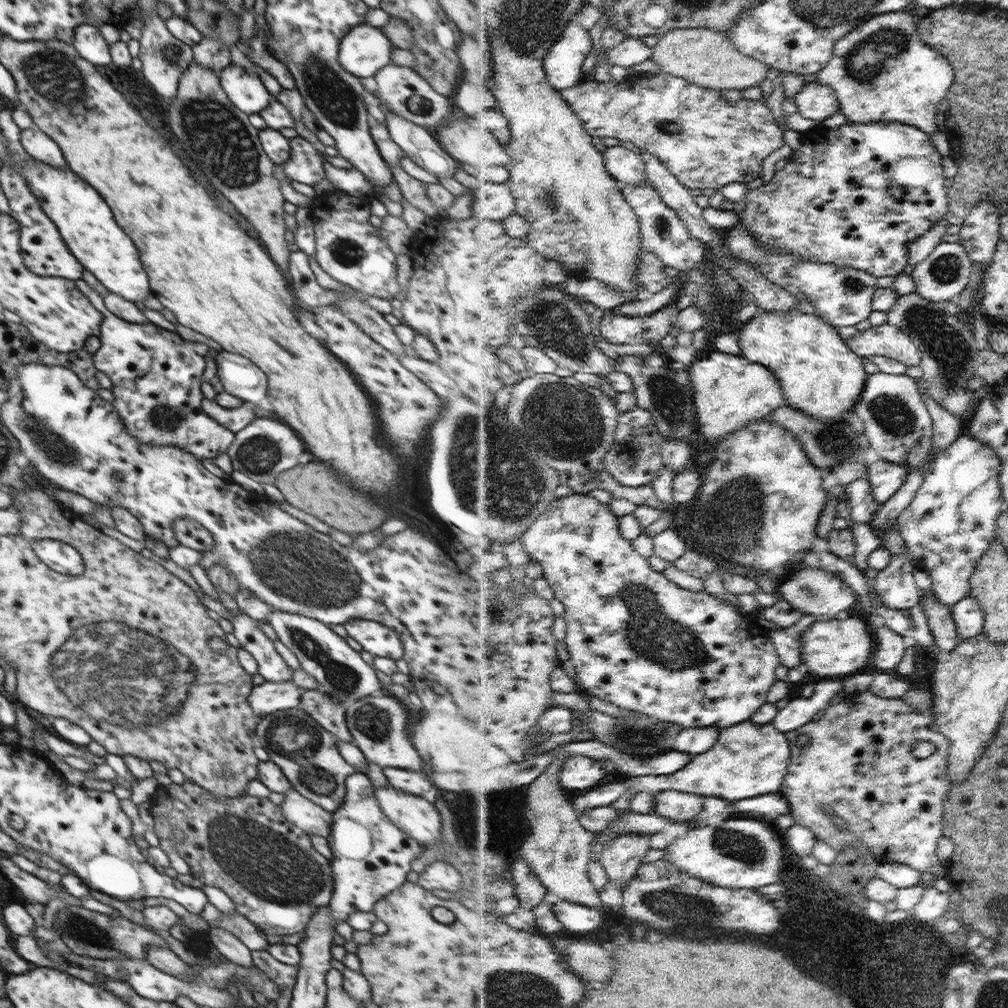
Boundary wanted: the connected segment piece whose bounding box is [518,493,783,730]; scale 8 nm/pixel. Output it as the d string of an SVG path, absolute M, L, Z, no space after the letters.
M575 493L572 496L557 499L523 536L518 555L520 559L531 559L544 566L545 578L549 581L555 596L566 606L564 617L569 624L569 630L565 642L571 654L571 660L578 671L578 678L581 681L580 689L586 694L612 702L621 709L646 713L652 718L659 718L666 722L677 722L684 729L698 726L717 726L720 730L726 729L751 720L764 705L768 704L768 694L772 686L778 682L776 670L780 664L783 664L776 643L772 641L770 630L758 623L756 615L739 613L734 606L710 594L708 590L699 592L687 590L680 584L668 580L662 572L654 570L650 560L634 548L632 539L623 534L621 518L614 514L614 510L608 504L600 502L591 494Z

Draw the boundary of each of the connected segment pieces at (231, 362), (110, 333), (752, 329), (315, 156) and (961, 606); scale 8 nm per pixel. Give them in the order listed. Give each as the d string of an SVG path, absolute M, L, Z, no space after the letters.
M222 351L218 352L215 360L217 376L228 394L236 395L253 405L260 404L266 398L268 380L264 372L258 366L254 366L248 358L241 354Z
M82 278L75 281L76 288L82 292L84 297L88 298L88 301L92 305L94 305L100 312L101 318L103 318L100 323L100 334L97 336L100 339L101 346L93 355L93 363L98 371L104 372L110 377L112 381L112 394L114 396L113 405L115 408L115 412L118 413L118 416L121 417L121 421L124 423L125 429L134 437L137 438L140 442L144 444L151 444L152 446L174 446L176 448L180 448L193 454L197 460L207 460L208 458L216 458L219 454L226 453L230 448L230 445L234 442L235 432L228 430L228 427L222 426L217 420L210 418L202 410L201 402L203 399L203 392L201 389L202 374L204 374L204 368L206 361L204 360L204 356L208 353L210 347L204 343L193 343L192 341L186 341L178 335L178 333L168 331L164 328L158 327L153 323L147 322L146 324L134 324L133 322L126 322L122 320L122 318L118 318L115 314L112 314L104 304L103 297L98 294L97 291L94 291Z
M800 308L792 312L758 312L756 316L740 331L743 354L768 366L780 377L787 404L834 424L843 421L850 411L855 411L870 374L864 357L840 336L838 328L817 313L806 314Z
M297 136L289 139L291 156L284 166L284 173L290 181L301 182L308 186L318 184L327 174L324 163L328 157L317 150L316 146L308 142L304 137Z
M968 595L962 601L952 605L951 609L956 632L961 641L978 638L982 634L985 621L984 611L978 599Z

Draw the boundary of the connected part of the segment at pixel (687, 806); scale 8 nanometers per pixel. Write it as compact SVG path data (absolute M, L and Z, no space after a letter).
M665 790L657 795L657 812L666 818L689 822L704 812L703 794Z

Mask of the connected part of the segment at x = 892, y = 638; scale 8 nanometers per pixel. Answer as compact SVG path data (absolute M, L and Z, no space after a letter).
M873 622L871 627L875 641L879 642L876 658L873 658L874 664L878 668L882 668L880 671L891 672L902 664L902 660L906 658L906 650L912 642L886 624Z

